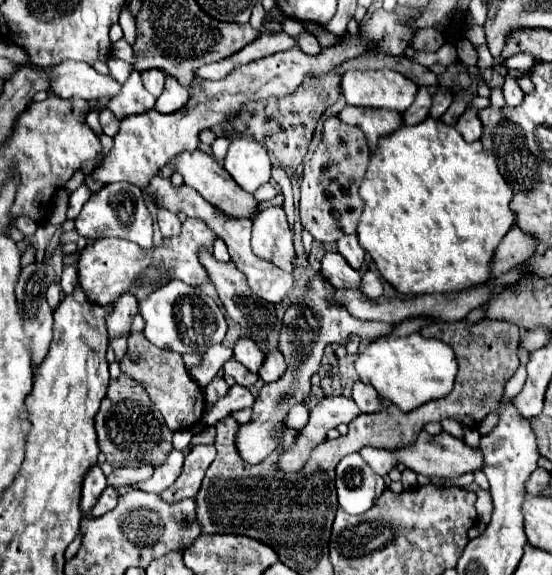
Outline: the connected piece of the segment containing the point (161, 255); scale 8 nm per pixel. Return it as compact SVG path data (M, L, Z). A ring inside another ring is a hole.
M192 217L182 223L180 237L164 239L164 243L152 251L144 251L136 247L136 243L128 243L124 239L98 239L88 243L78 257L78 283L88 295L88 301L98 305L114 305L124 293L130 293L142 301L152 291L174 279L200 287L208 281L208 275L204 275L204 267L196 261L196 247L212 247L214 239L216 237L212 237L212 231L202 221Z

